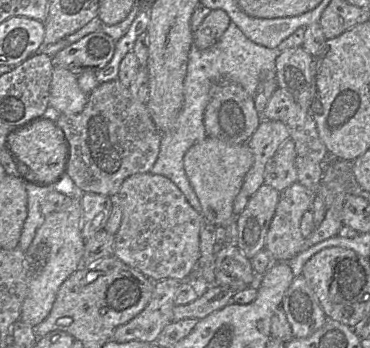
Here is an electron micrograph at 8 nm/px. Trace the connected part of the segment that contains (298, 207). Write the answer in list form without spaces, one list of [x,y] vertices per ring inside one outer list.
[[[294,182],[280,192],[279,202],[267,232],[264,247],[270,253],[272,261],[289,261],[303,250],[304,236],[301,232],[301,220],[304,213],[311,210],[312,200],[313,191],[299,182]]]

